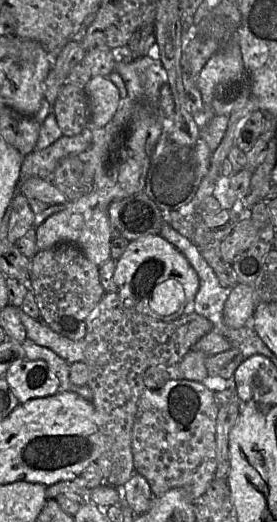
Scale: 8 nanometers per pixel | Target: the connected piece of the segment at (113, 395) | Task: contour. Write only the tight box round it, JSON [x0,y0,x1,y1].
[82,292,212,487]

